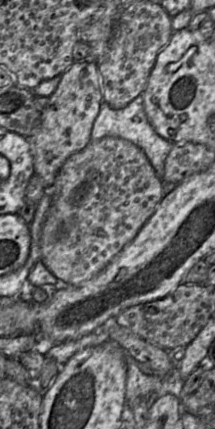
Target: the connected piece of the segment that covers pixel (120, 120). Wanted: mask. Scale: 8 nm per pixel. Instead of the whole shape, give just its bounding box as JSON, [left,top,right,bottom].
[91,95,173,179]

